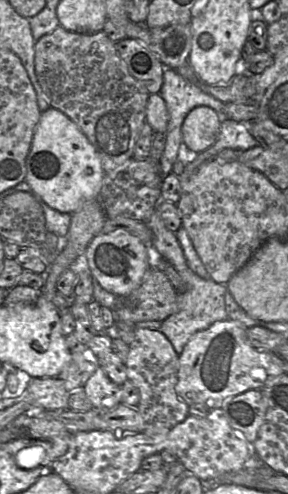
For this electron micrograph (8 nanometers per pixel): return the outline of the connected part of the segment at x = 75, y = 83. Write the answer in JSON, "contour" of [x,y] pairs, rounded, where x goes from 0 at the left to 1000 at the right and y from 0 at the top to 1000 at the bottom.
{"contour":[[[215,53],[122,87],[122,150],[174,217],[236,235],[306,279],[351,322],[361,348],[399,342],[462,318],[465,298],[503,249],[517,188],[441,142],[399,87],[358,65],[264,67]]]}

